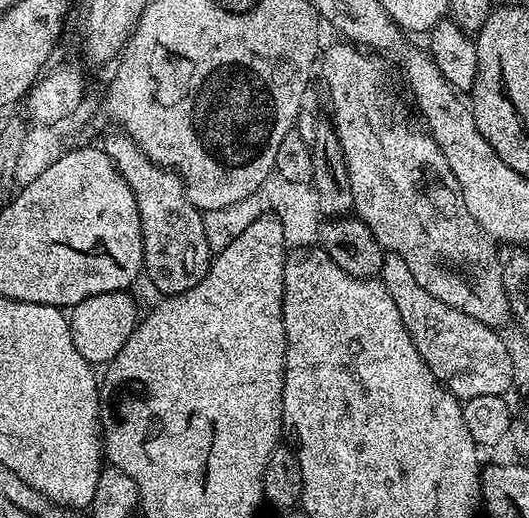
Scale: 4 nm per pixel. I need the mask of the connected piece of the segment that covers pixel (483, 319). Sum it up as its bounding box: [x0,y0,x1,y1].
[320,41,512,329]

